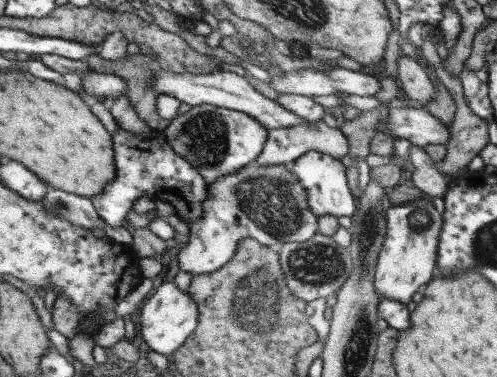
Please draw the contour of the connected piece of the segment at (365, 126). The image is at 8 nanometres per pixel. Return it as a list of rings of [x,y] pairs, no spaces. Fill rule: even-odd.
[[[373,109],[365,112],[358,120],[349,120],[344,123],[344,133],[349,137],[352,146],[350,154],[353,158],[367,160],[367,156],[372,153],[374,136],[378,134],[377,124],[386,114],[385,110]]]

